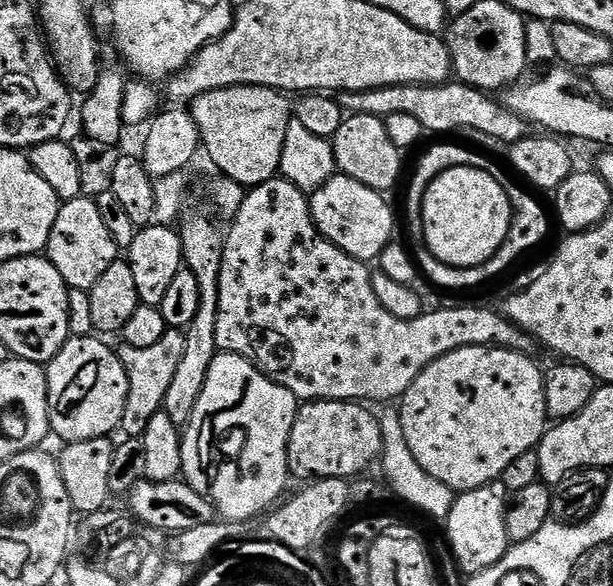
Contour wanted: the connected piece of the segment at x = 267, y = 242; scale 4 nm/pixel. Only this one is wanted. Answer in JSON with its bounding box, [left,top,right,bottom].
[216,176,536,404]

